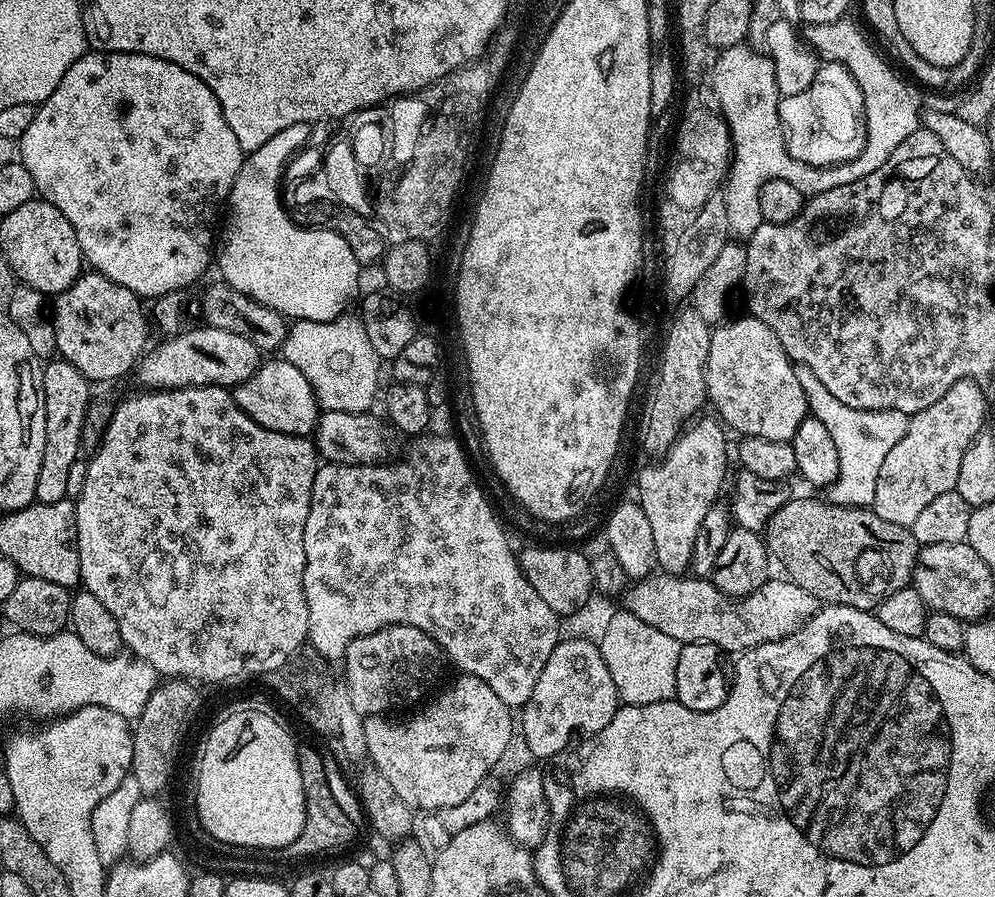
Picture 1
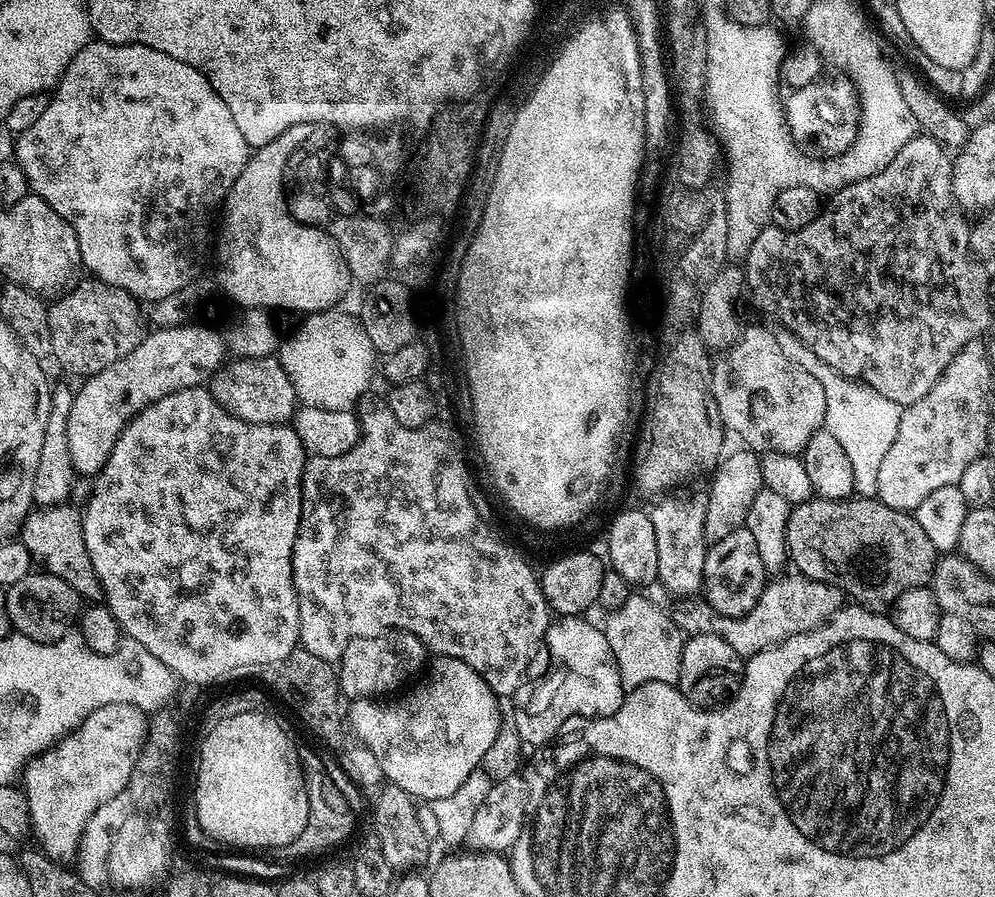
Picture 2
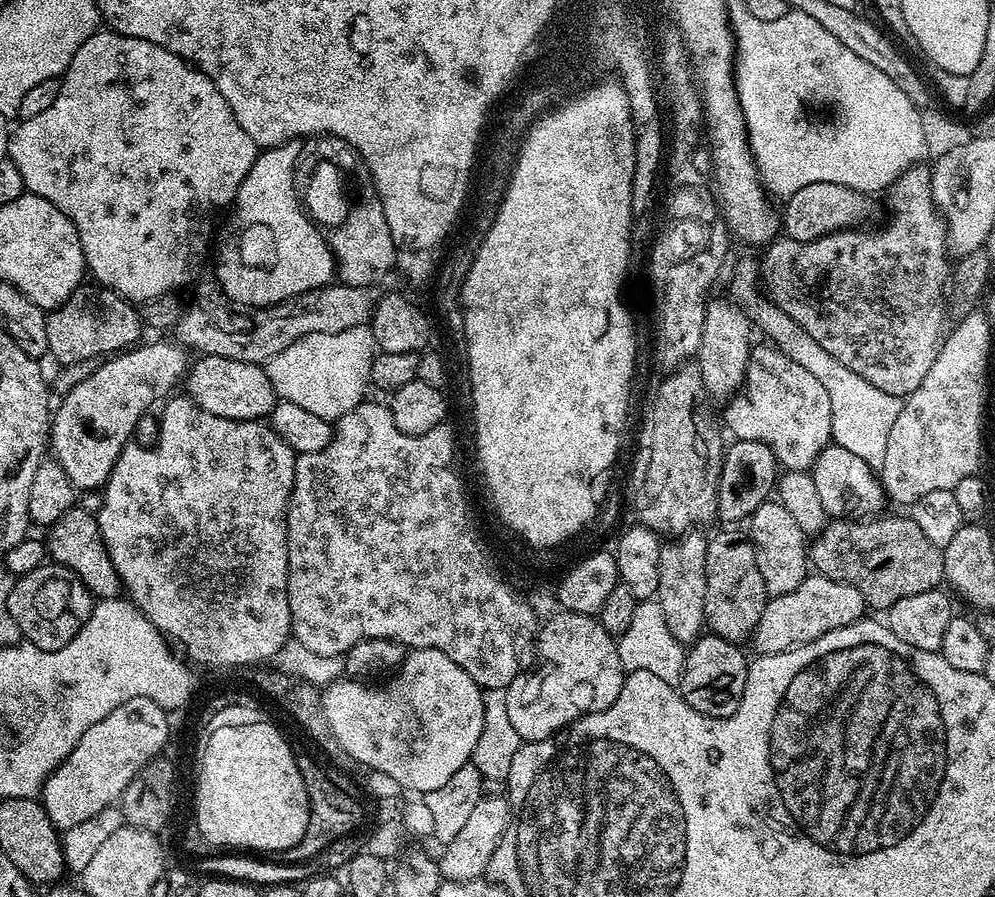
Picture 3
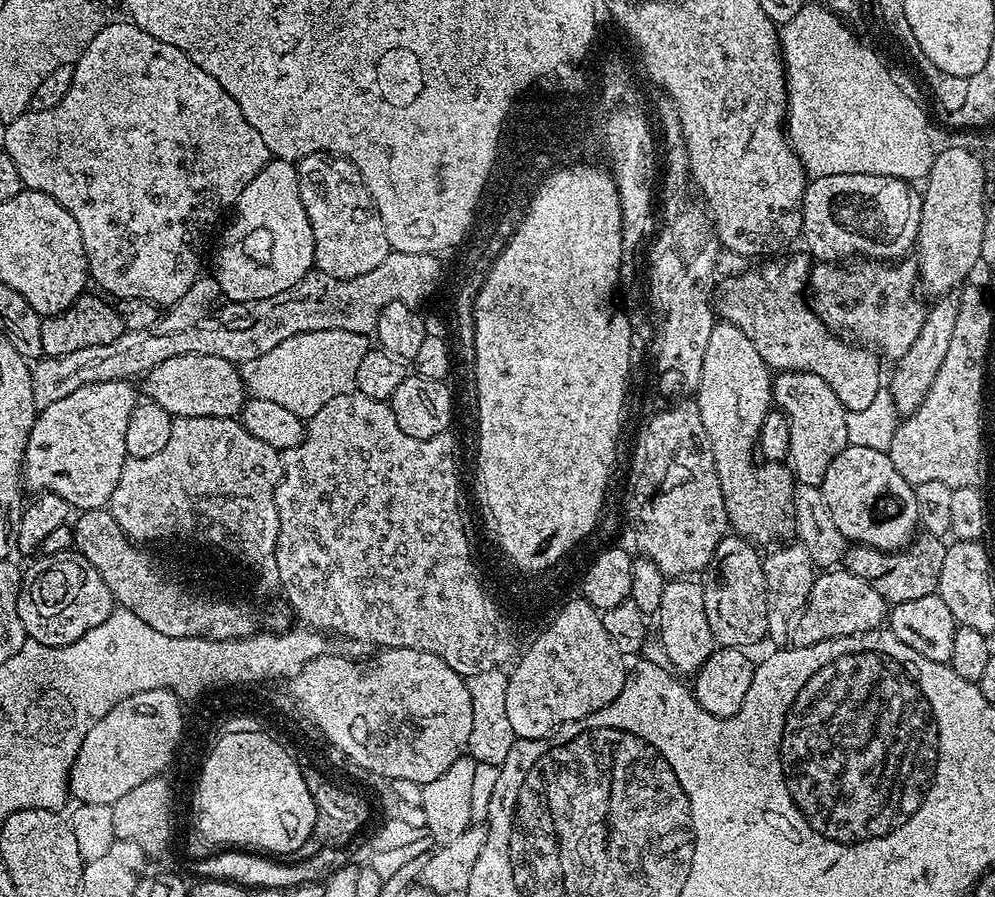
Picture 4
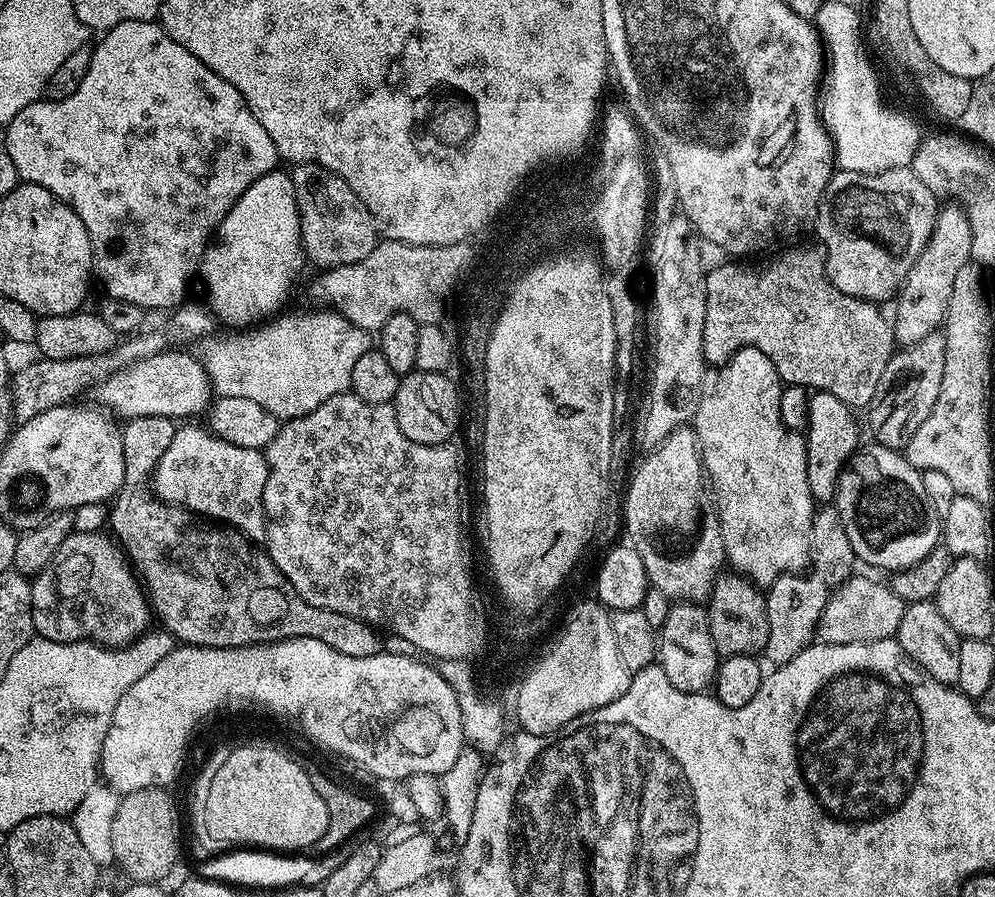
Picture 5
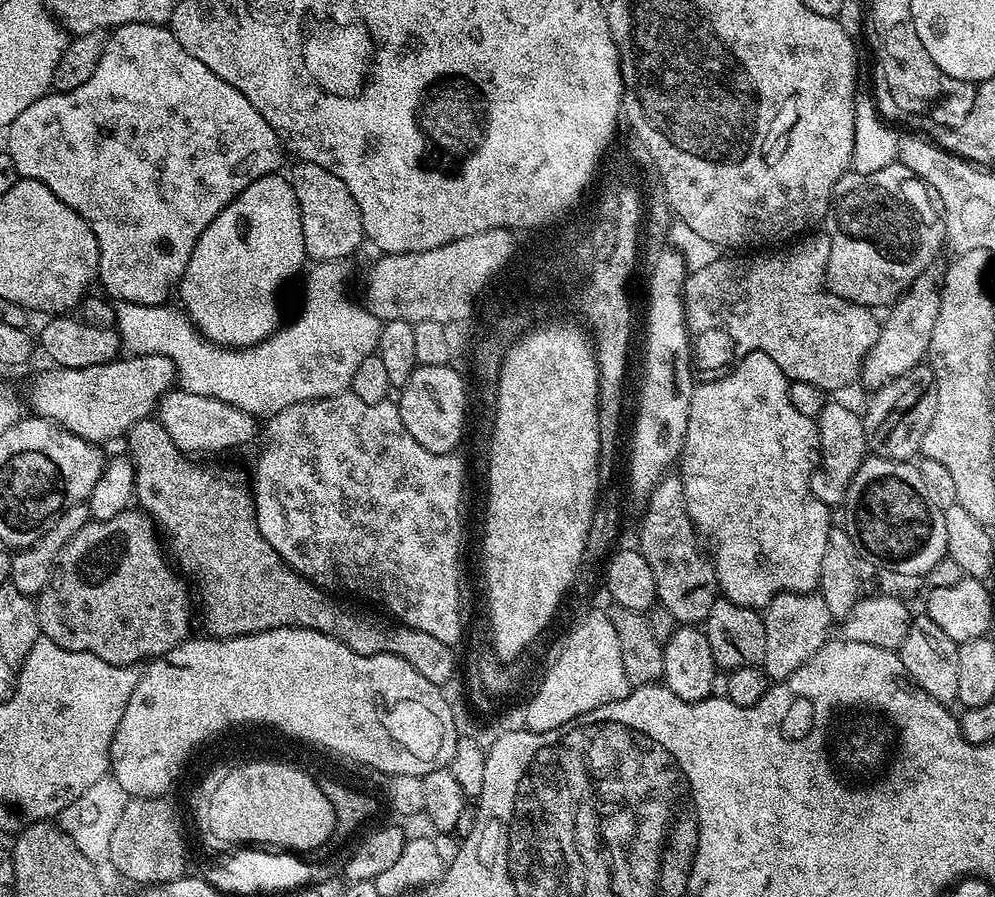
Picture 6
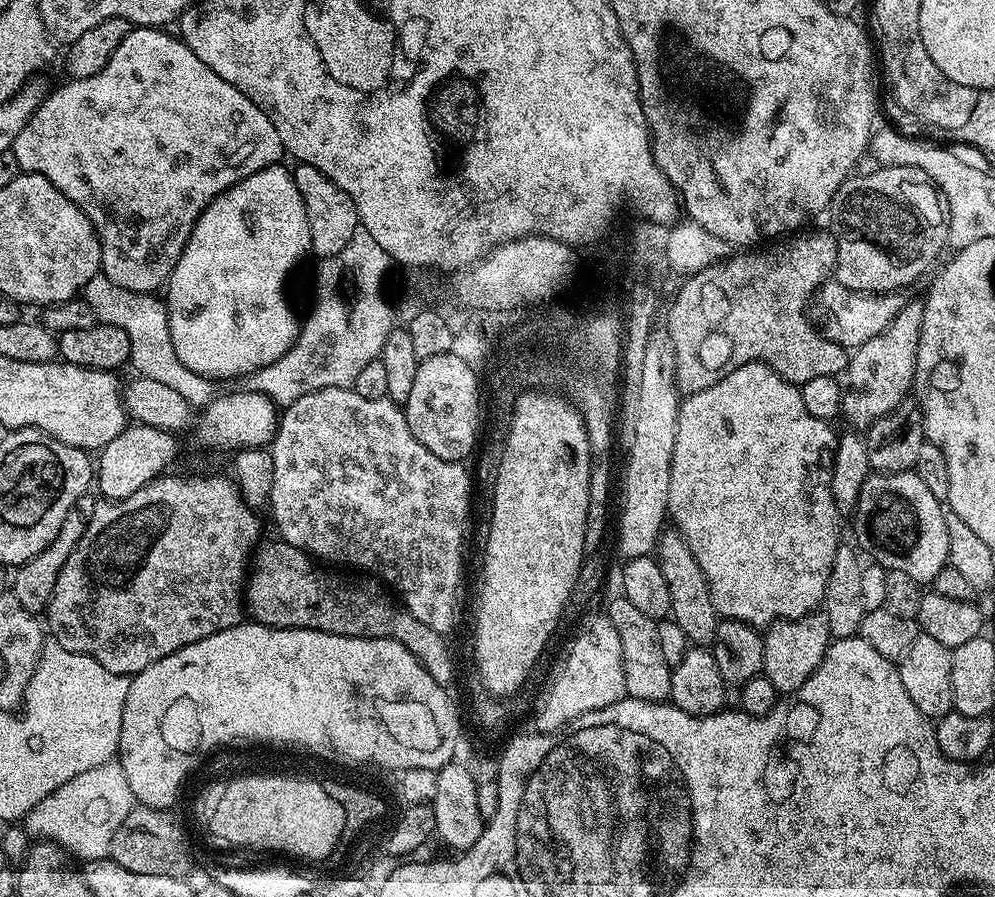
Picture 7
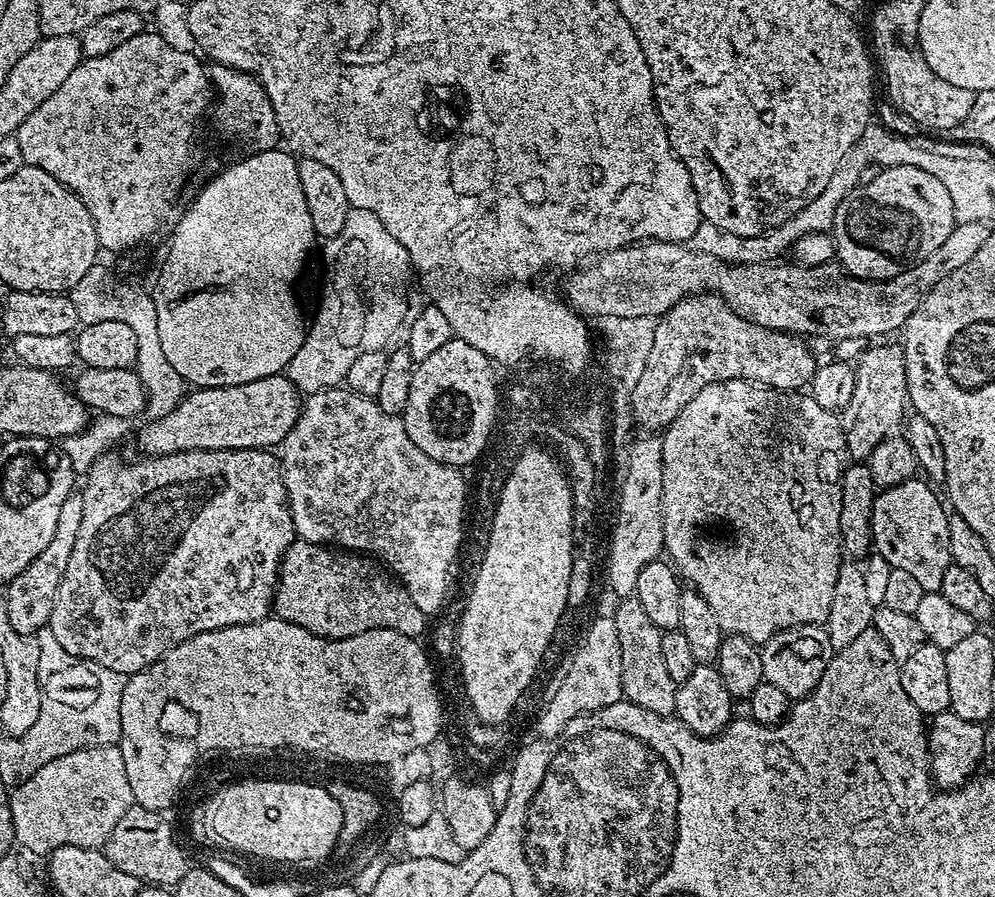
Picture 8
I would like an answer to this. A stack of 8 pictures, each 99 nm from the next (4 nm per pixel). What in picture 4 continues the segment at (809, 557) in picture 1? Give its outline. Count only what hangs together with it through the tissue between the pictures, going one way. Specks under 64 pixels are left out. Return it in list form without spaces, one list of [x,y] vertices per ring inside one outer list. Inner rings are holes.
[[[920,534],[913,539],[912,543],[895,551],[879,552],[865,544],[857,544],[845,551],[842,561],[843,567],[848,571],[858,574],[882,598],[887,600],[889,605],[910,602],[914,598],[926,598],[936,592],[938,578],[942,578],[942,562],[946,559],[948,544],[939,536]]]

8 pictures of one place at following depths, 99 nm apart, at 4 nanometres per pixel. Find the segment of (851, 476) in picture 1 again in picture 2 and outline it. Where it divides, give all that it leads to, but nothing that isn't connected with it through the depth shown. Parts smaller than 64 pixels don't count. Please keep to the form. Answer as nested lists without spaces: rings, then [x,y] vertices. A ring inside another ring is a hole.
[[[777,327],[775,329],[778,346],[782,346],[782,354],[790,358],[790,362],[806,374],[814,374],[818,382],[822,382],[822,390],[826,390],[826,414],[824,415],[824,428],[834,438],[838,438],[842,450],[846,450],[846,458],[850,458],[850,466],[854,474],[853,491],[863,499],[876,496],[879,467],[882,458],[886,458],[886,450],[894,442],[898,434],[901,405],[890,402],[890,398],[882,398],[873,388],[855,380],[848,380],[838,374],[810,346],[806,346],[789,328]]]

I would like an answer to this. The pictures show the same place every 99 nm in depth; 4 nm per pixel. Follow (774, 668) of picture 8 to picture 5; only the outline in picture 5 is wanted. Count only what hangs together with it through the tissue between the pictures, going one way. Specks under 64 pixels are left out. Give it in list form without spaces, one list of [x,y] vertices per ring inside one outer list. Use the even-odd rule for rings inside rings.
[[[814,574],[780,576],[774,583],[767,585],[764,601],[770,622],[770,638],[766,638],[762,656],[765,661],[769,660],[769,665],[779,666],[790,662],[790,658],[798,658],[798,654],[802,654],[802,650],[806,650],[809,644],[816,640],[816,627],[822,618],[822,610],[826,610],[829,595],[830,585],[822,582],[822,578],[818,578]]]

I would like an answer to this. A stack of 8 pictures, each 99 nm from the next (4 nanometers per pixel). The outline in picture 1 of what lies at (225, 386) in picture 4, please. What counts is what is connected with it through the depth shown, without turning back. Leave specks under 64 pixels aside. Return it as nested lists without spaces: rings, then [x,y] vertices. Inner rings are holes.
[[[283,358],[265,359],[253,376],[236,385],[234,395],[236,405],[250,414],[254,422],[266,430],[282,434],[311,437],[316,431],[316,422],[322,415],[314,390],[310,382],[306,382],[306,374],[302,374],[298,366]]]

